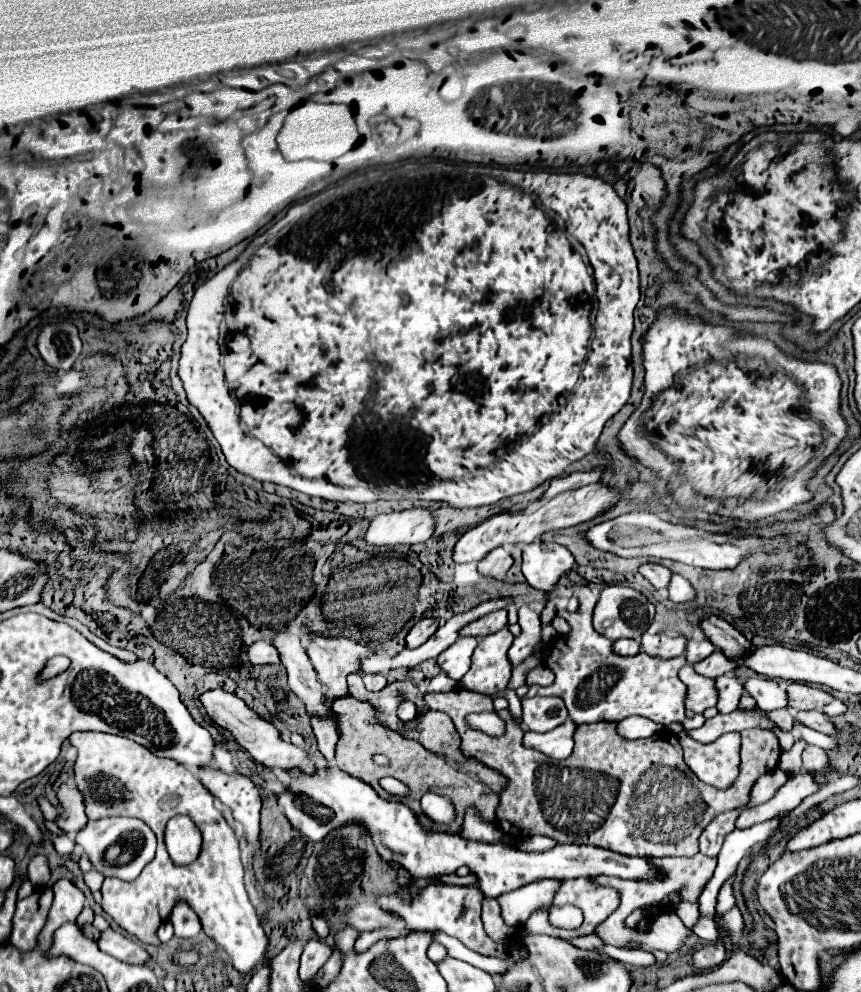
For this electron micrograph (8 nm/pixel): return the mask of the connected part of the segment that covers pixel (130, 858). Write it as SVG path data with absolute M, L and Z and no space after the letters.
M101 818L89 820L75 842L85 850L93 868L103 876L135 880L155 856L155 834L139 818Z

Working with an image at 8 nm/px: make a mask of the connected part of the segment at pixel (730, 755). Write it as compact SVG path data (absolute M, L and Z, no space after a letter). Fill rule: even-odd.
M683 731L683 736L678 736L679 742L683 749L684 761L691 768L691 772L705 784L711 784L715 788L729 788L737 776L739 776L739 766L741 766L741 758L739 758L739 732L731 732L731 734L723 734L719 740L715 740L713 744L704 745L693 740Z

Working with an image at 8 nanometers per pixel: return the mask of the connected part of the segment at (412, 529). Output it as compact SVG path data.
M429 508L379 514L371 520L365 540L375 546L413 546L433 536L435 516Z

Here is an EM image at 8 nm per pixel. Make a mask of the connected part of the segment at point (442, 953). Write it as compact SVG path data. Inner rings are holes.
M437 942L431 944L428 948L427 955L435 963L444 960L448 956L446 948Z

